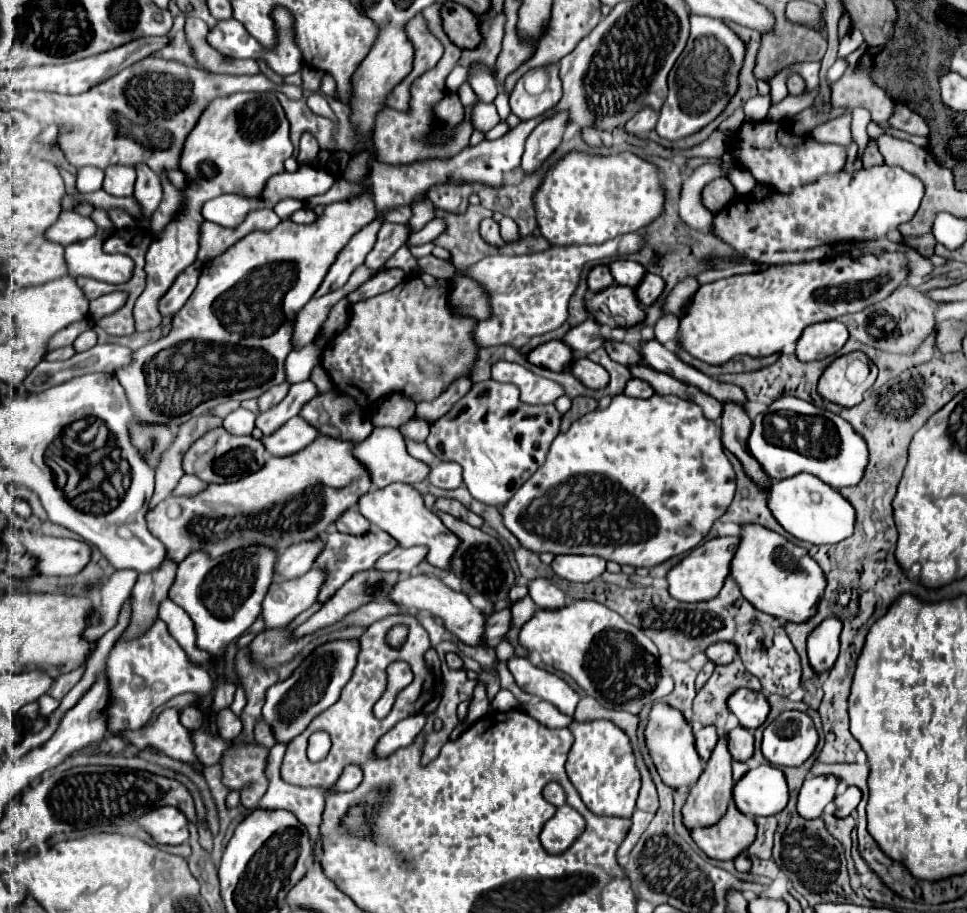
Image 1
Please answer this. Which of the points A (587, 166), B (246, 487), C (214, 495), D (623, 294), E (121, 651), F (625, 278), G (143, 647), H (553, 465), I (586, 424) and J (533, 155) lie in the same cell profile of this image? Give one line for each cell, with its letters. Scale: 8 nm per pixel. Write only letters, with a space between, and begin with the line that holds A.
A
B C
D
E G
F
H I
J

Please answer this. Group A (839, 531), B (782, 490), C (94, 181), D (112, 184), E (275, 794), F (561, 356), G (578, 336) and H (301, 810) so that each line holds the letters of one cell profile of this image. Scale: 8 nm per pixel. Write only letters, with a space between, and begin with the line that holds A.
A B
C
D
E H
F
G

